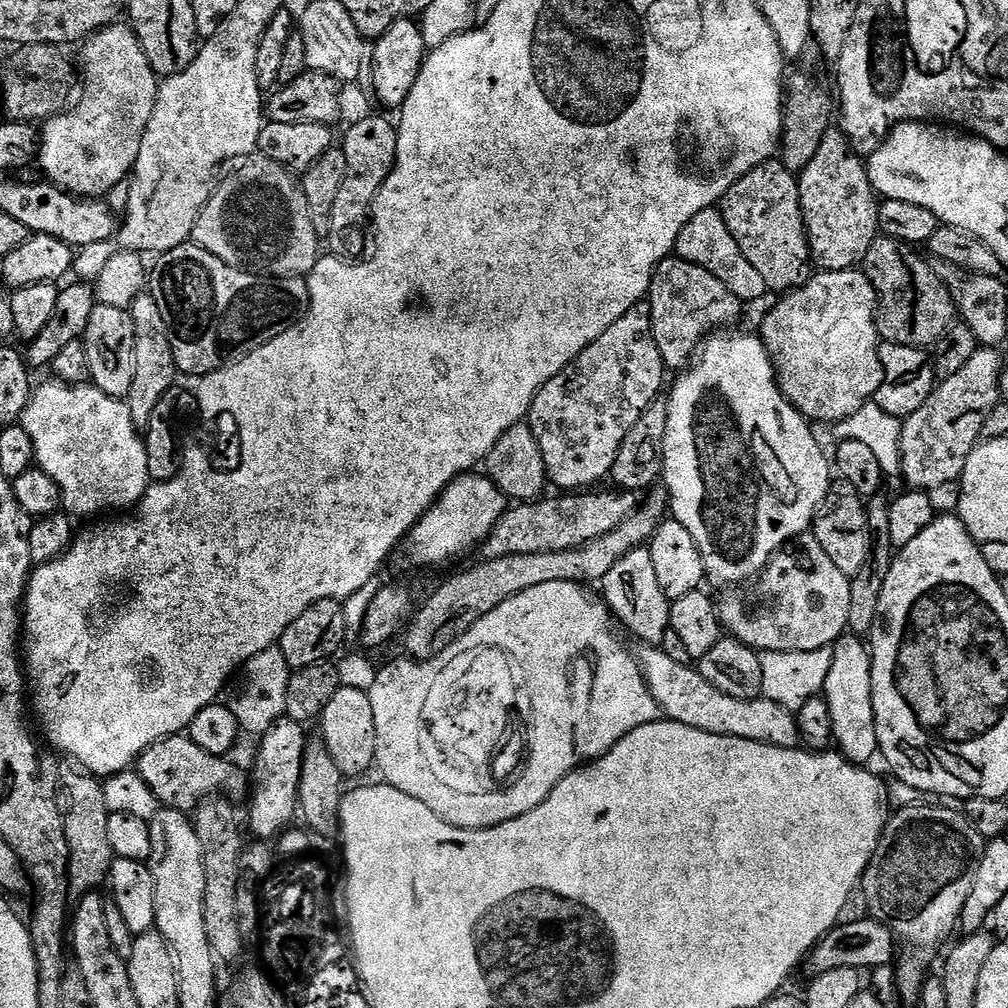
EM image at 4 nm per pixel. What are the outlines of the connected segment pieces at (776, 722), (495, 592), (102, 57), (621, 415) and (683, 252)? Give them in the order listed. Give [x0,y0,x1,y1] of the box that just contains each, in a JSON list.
[[638,646,802,748],[402,487,670,661],[38,23,161,198],[526,303,664,490],[675,207,769,302]]

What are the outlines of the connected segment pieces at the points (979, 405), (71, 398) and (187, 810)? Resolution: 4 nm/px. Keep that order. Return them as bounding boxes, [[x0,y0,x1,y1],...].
[[900,347,1006,490],[22,379,153,518],[138,734,250,814]]

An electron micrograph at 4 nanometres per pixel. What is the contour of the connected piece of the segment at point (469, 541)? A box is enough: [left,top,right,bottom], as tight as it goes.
[402,474,506,568]

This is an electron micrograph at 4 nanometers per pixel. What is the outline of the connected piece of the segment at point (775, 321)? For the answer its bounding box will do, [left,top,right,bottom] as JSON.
[758,270,884,426]

